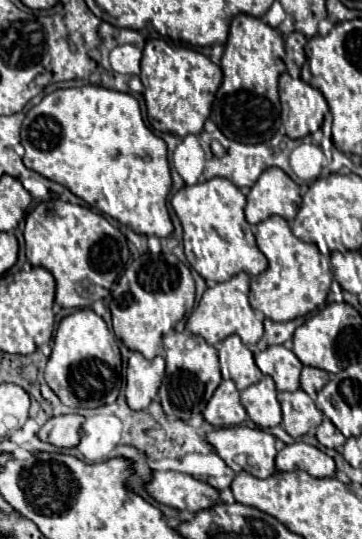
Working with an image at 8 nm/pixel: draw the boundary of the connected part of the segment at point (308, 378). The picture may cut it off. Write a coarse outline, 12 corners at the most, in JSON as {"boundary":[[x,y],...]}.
{"boundary":[[303,367],[301,389],[315,399],[331,375]]}

